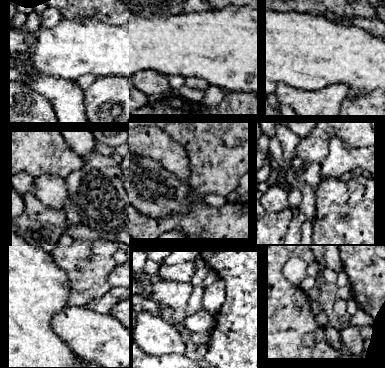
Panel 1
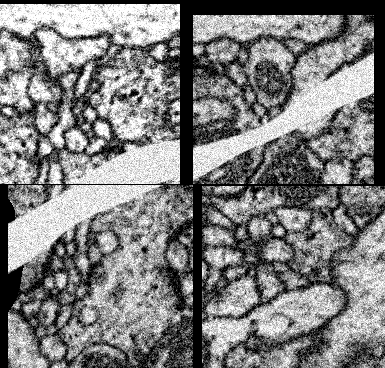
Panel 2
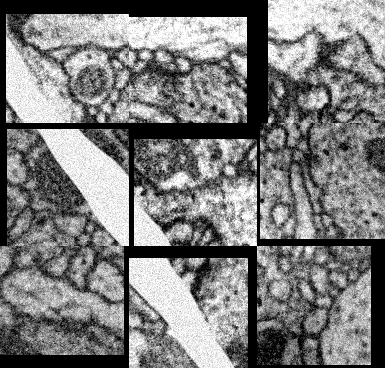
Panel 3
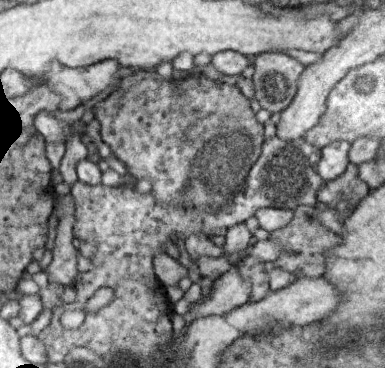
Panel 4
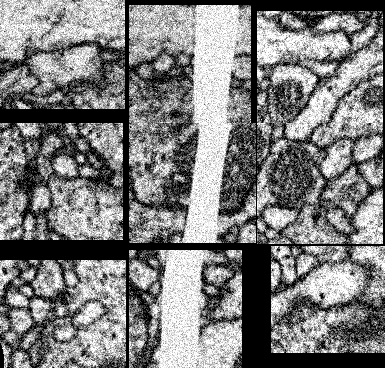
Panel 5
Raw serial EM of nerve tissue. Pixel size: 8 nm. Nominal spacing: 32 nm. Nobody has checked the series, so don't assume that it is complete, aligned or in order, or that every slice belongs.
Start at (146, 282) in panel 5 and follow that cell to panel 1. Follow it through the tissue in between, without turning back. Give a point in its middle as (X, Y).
(213, 296)

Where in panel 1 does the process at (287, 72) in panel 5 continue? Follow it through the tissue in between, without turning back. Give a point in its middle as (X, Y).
(109, 101)

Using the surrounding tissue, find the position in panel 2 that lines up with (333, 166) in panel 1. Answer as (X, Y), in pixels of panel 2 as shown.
(22, 104)

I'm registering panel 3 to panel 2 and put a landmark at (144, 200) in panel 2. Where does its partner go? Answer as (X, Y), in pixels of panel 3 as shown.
(250, 192)

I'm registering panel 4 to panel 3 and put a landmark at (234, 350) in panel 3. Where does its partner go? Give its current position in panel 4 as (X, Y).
(126, 361)

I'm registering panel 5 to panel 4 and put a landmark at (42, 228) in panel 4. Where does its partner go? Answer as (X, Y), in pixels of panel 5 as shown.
(17, 221)

